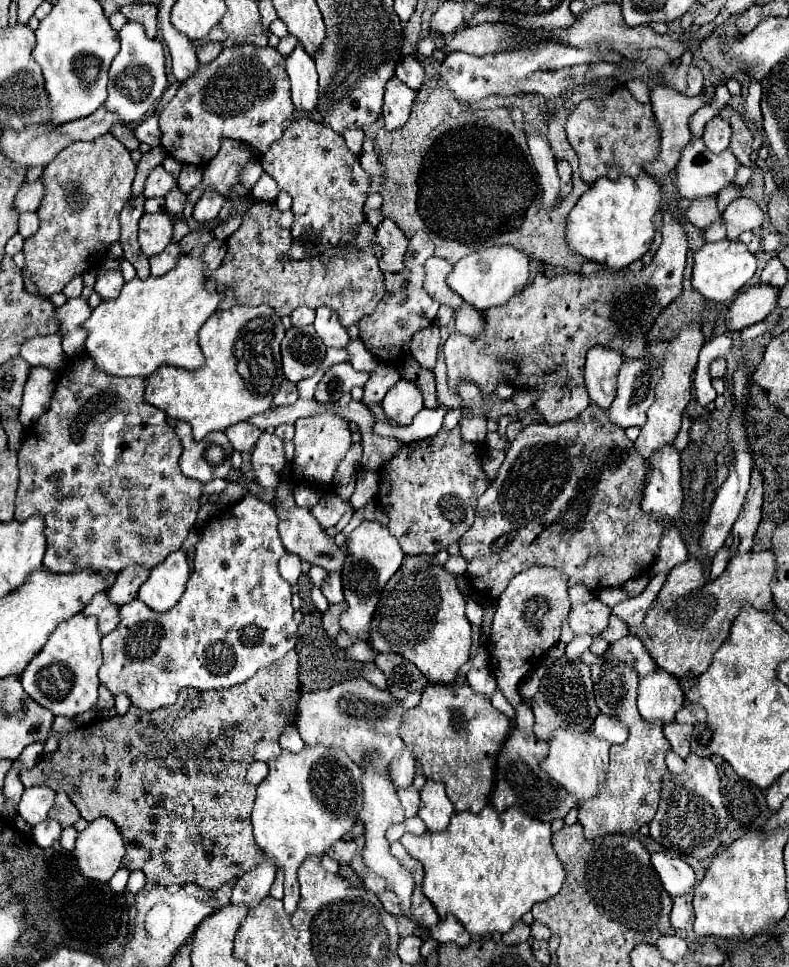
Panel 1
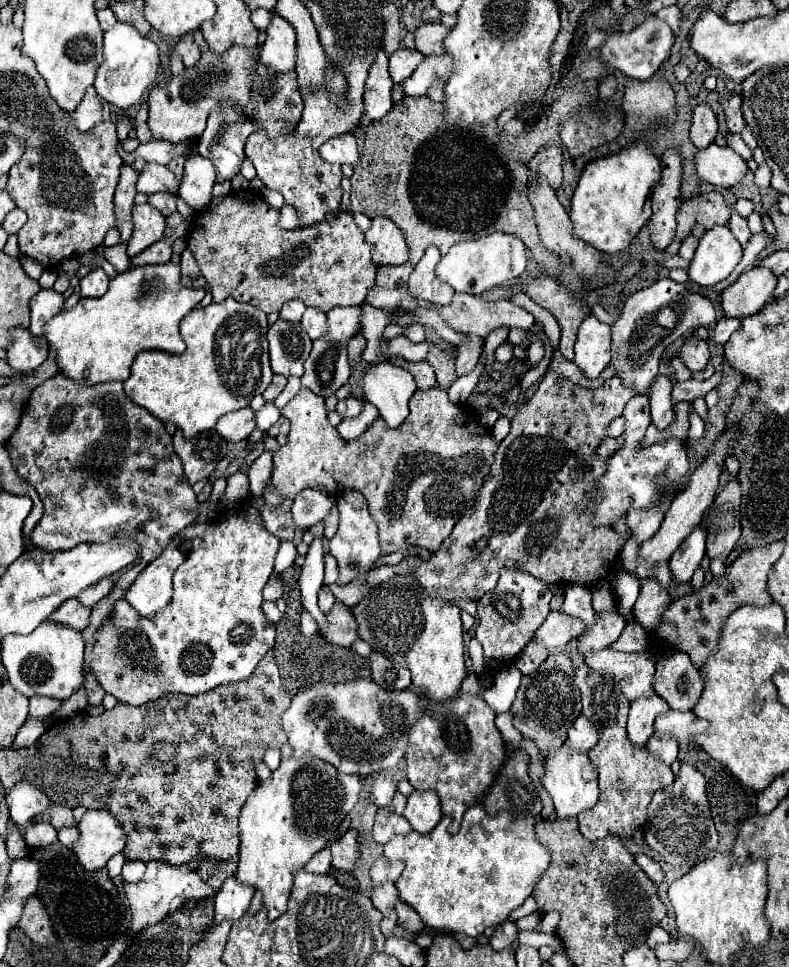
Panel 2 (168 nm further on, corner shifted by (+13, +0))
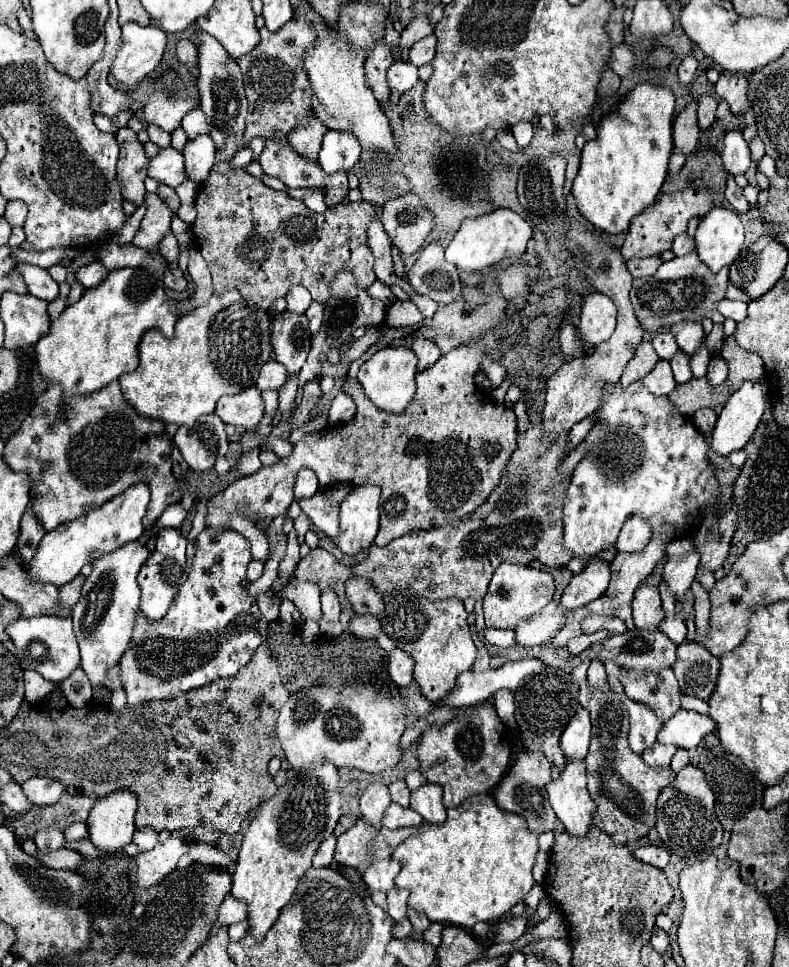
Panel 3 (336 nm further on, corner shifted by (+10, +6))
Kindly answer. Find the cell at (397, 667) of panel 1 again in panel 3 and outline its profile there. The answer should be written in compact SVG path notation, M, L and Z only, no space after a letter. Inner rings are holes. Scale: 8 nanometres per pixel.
M395 649L391 655L389 655L389 675L391 679L405 687L405 685L411 685L413 683L413 659L401 651L401 649Z

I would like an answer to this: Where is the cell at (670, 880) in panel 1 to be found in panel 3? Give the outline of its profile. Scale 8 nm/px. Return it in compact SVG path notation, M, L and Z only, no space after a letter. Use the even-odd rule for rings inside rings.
M645 845L645 847L637 847L633 851L633 855L643 861L643 863L649 863L653 867L659 867L663 869L667 863L669 863L669 853L661 847L655 847L655 845Z

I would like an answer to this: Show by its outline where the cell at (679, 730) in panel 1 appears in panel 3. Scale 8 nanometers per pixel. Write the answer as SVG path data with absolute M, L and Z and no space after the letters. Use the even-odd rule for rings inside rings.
M653 743L649 749L643 751L643 761L651 767L669 767L671 757L675 753L675 745L661 745L661 743Z

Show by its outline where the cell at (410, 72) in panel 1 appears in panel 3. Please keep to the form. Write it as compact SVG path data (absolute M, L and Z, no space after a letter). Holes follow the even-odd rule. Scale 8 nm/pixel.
M435 35L417 41L409 51L409 63L417 65L417 67L431 63L433 57L435 57Z

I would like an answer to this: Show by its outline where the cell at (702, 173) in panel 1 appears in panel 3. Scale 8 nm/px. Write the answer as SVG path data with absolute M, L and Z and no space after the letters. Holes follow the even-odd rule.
M727 131L725 139L723 139L723 167L725 171L739 175L745 173L751 165L751 157L749 157L749 145L743 139L741 131Z

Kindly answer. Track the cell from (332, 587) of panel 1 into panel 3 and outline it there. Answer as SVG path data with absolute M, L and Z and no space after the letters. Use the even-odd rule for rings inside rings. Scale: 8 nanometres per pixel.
M323 591L323 593L321 593L321 603L323 603L323 615L325 615L331 623L339 621L341 605L339 605L339 601L337 601L337 595L331 593L331 591Z

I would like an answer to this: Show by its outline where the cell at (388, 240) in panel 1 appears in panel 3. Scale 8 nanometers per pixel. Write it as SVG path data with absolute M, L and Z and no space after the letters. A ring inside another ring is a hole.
M407 193L405 197L389 199L383 205L381 223L391 237L391 243L407 257L417 253L433 229L433 213L425 209L423 201Z

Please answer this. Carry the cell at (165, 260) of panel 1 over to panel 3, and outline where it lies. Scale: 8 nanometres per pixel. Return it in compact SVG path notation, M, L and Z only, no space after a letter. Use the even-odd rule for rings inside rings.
M169 233L169 235L161 241L161 245L159 245L159 253L167 259L169 265L177 261L177 257L179 257L179 245L177 245L177 239L175 239L173 233Z

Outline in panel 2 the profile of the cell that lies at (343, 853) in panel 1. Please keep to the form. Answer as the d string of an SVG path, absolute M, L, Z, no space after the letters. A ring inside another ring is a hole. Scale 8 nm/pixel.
M348 831L342 839L338 839L330 851L332 851L332 867L338 871L352 871L354 861L358 857L358 849L356 849L356 831Z

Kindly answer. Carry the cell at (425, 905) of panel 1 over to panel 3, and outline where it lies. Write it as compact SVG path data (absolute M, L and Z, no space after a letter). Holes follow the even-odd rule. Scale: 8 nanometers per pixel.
M409 909L409 921L411 921L411 925L413 925L413 929L415 929L417 933L423 933L423 931L431 925L431 921L425 917L425 913L413 911L413 909Z

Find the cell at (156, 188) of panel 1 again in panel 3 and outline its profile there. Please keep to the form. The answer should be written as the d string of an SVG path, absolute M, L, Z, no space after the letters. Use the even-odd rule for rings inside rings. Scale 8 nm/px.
M173 147L161 149L159 155L149 161L147 175L157 179L159 183L169 185L169 187L181 185L187 179L185 165L183 165L183 153Z

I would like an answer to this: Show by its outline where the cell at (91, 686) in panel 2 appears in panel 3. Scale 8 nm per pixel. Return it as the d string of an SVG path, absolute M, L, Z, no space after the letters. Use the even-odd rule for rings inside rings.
M115 665L113 669L109 669L107 679L105 679L105 687L111 689L111 691L117 691L117 689L123 687L123 685L121 685L121 677L119 677L119 667L117 667L117 665Z

